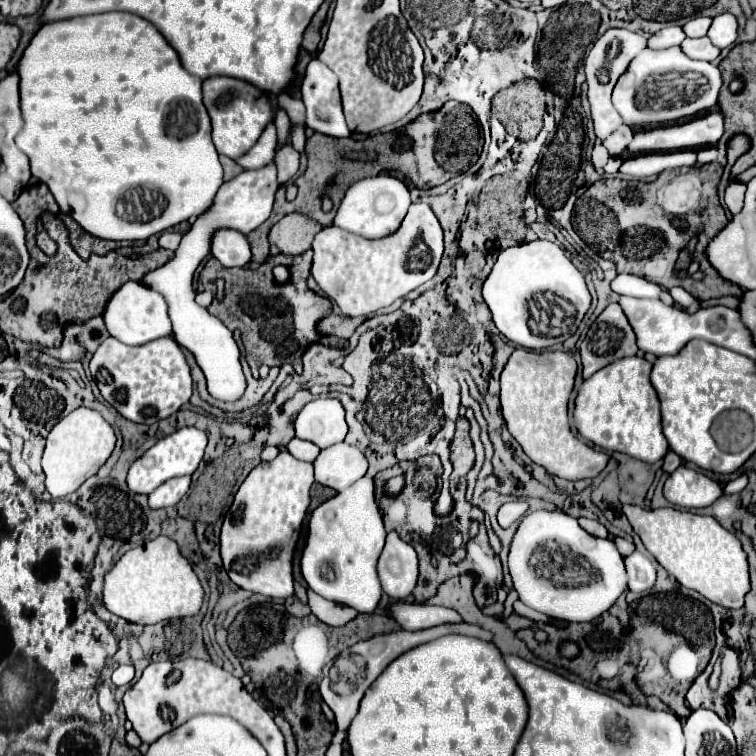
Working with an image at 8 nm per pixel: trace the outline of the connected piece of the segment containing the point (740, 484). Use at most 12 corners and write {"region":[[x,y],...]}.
{"region":[[747,474],[727,482],[725,494],[739,494],[747,486]]}

